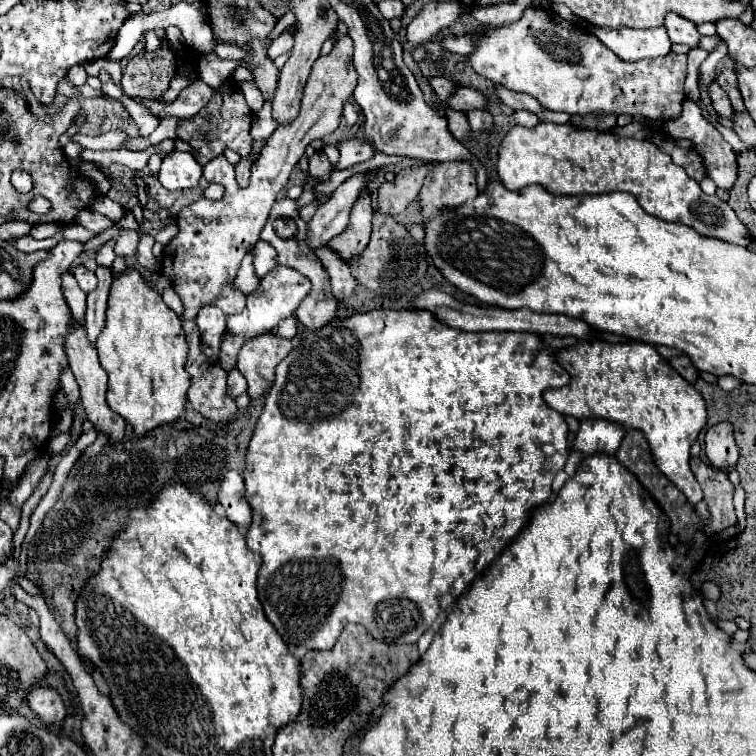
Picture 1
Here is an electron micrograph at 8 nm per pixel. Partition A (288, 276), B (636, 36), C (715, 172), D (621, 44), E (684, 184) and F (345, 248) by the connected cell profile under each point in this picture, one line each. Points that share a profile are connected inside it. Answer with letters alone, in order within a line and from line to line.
A
B D
C
E
F

